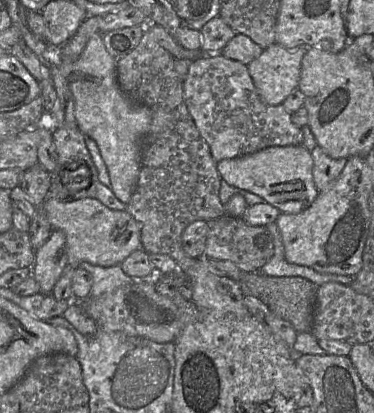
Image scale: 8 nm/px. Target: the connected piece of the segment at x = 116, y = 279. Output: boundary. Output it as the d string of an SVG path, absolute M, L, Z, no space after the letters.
M84 261L80 262L78 266L88 271L93 277L90 296L99 296L122 285L138 281L128 276L121 265L103 267Z

